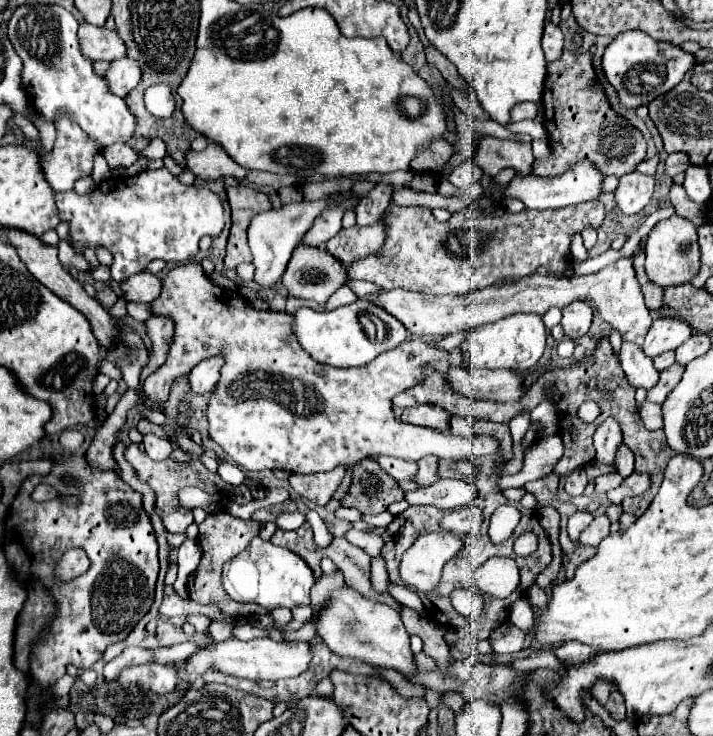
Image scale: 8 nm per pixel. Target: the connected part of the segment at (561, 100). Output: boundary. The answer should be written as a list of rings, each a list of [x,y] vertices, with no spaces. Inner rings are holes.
[[[565,50],[559,60],[547,64],[545,92],[541,98],[543,124],[549,134],[549,158],[537,158],[533,162],[533,172],[537,176],[559,176],[569,166],[587,158],[599,166],[599,170],[609,176],[621,176],[621,152],[645,152],[647,142],[643,134],[631,126],[625,118],[615,114],[611,108],[601,82],[597,80],[591,50],[569,52]],[[609,126],[621,126],[621,136],[603,136]]]

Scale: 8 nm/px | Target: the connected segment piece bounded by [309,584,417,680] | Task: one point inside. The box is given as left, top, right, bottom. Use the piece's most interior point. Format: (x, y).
(353, 626)

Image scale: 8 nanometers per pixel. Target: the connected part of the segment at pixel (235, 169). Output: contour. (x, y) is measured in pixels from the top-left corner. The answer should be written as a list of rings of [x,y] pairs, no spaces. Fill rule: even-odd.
[[[209,142],[203,152],[187,152],[187,168],[195,174],[199,180],[221,180],[225,176],[233,176],[237,180],[243,180],[247,176],[247,170],[241,168],[237,162],[229,158],[229,154],[219,148],[217,144]]]

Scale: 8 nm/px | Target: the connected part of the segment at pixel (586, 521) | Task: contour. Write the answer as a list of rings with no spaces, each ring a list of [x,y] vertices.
[[[575,512],[571,518],[569,518],[569,524],[567,524],[567,532],[569,532],[569,538],[577,544],[577,536],[593,522],[593,514],[591,512]]]

